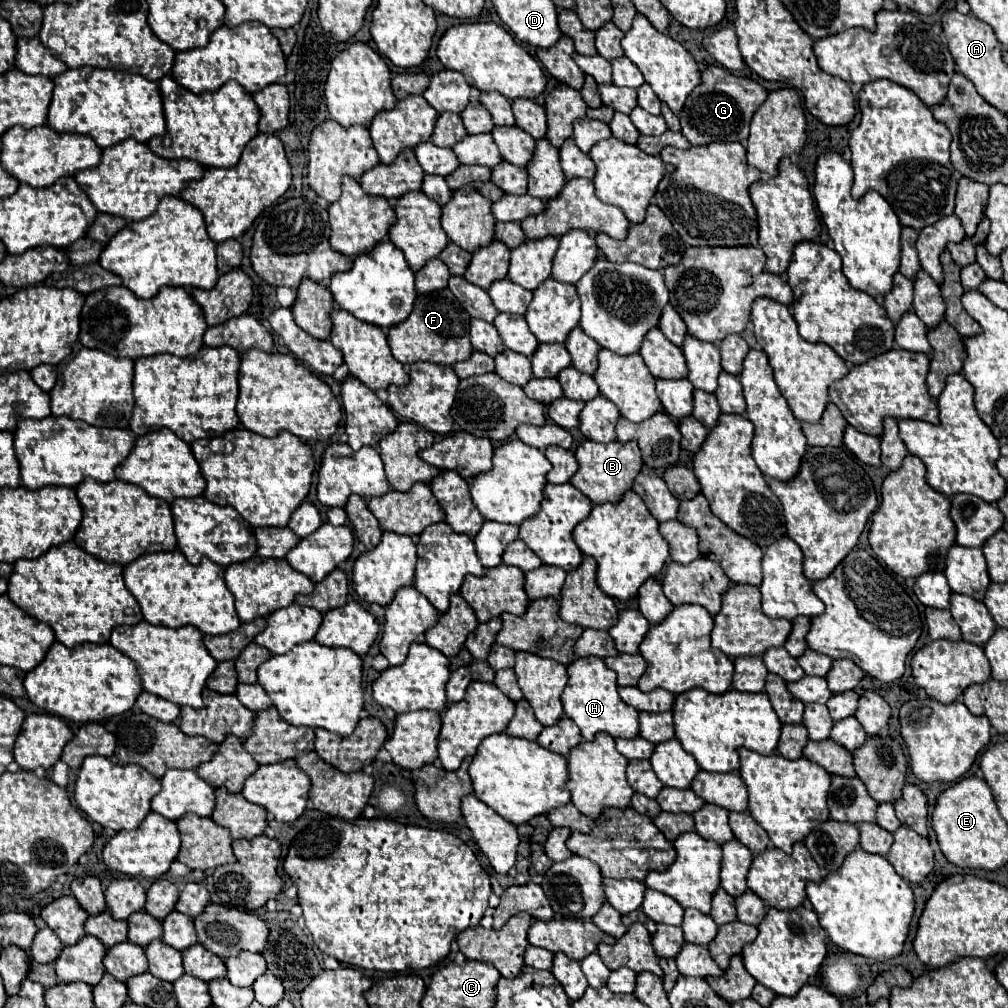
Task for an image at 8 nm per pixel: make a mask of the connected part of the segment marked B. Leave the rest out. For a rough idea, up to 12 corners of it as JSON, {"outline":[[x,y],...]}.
{"outline":[[584,441],[572,477],[592,503],[618,503],[642,471],[630,443]]}

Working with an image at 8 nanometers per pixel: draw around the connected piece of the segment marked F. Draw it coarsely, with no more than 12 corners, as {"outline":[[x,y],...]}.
{"outline":[[448,289],[418,295],[390,329],[392,355],[454,365],[474,353],[470,315]]}

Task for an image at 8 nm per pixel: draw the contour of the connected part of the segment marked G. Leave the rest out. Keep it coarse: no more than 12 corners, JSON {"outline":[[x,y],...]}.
{"outline":[[708,67],[680,111],[690,145],[744,141],[768,91]]}

